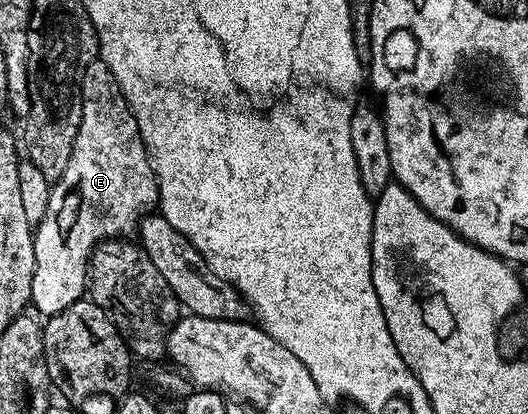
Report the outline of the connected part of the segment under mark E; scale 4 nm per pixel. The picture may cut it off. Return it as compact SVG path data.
M92 61L83 71L83 112L69 165L65 165L65 173L52 182L49 209L45 209L45 217L34 228L36 269L33 270L30 306L36 307L40 316L50 317L84 298L89 287L91 254L96 247L108 239L130 236L127 234L138 228L144 215L156 210L158 202L155 170L147 157L137 121L106 63Z

